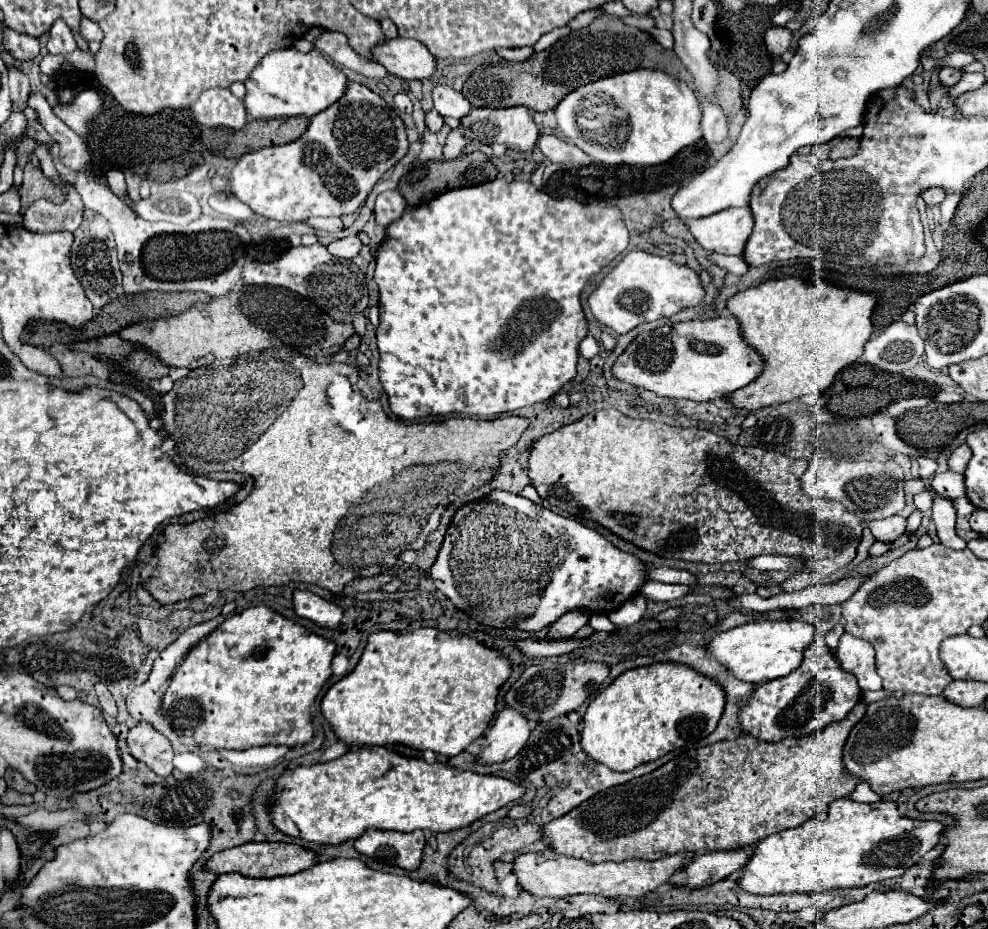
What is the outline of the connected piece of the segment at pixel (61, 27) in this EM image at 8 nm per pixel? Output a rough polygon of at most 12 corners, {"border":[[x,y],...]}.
{"border":[[62,18],[52,24],[46,48],[50,54],[76,50],[68,24]]}

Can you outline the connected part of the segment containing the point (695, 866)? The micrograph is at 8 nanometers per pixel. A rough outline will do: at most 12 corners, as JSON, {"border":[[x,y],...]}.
{"border":[[716,850],[684,868],[684,886],[700,888],[740,870],[752,854]]}

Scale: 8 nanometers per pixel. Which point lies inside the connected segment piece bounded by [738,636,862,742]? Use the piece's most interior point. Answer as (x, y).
(818, 693)

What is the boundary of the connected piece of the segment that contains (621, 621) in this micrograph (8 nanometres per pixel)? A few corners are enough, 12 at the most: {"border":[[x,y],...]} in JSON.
{"border":[[634,596],[608,618],[618,626],[632,626],[646,614],[646,598]]}

